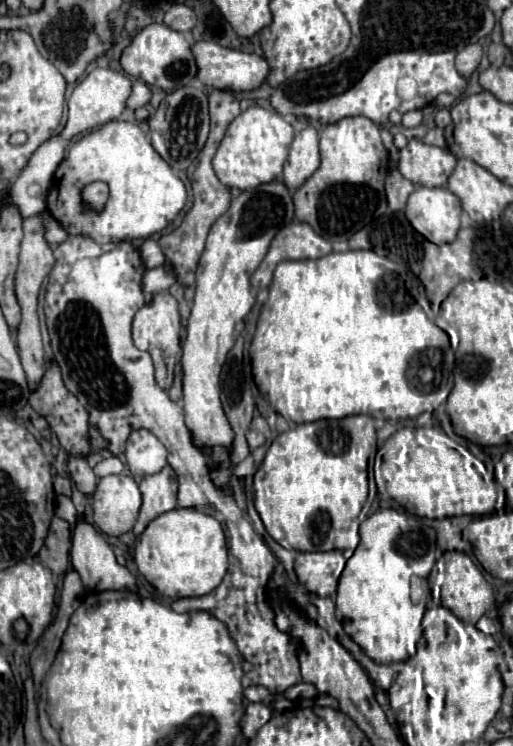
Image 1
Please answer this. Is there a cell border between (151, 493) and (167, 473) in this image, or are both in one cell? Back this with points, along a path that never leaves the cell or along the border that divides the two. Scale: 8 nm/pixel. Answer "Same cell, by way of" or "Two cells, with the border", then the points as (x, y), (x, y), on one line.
Same cell, by way of (151, 489)

